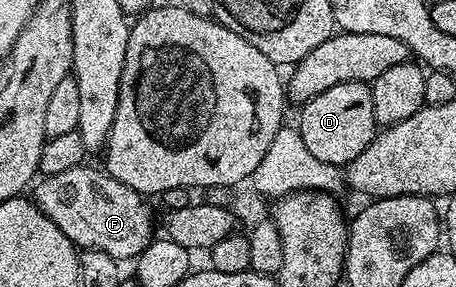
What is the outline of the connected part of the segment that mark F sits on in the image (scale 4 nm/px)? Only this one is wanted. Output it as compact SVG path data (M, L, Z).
M84 164L77 168L69 168L69 172L57 172L57 176L46 176L42 180L36 181L33 186L33 201L38 206L41 213L49 216L61 232L80 251L96 250L105 252L105 256L113 256L115 261L123 264L125 260L134 260L139 257L141 252L156 237L155 214L151 211L151 206L144 195L139 194L133 188L121 184L112 174L107 173L106 169L99 168L94 170L90 164Z

